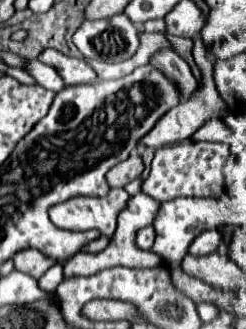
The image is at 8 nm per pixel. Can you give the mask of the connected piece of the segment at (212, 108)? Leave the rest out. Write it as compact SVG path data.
M194 40L192 49L194 60L201 70L201 86L193 92L191 98L187 98L185 102L181 102L179 106L175 106L173 110L169 110L169 114L165 114L157 126L153 126L153 130L149 134L145 134L145 138L141 138L141 144L151 146L151 148L163 148L163 146L171 146L171 144L179 144L187 138L193 136L193 132L197 132L205 122L209 122L211 118L225 118L229 114L227 104L223 102L223 98L219 96L215 82L213 82L213 60L209 58L202 42Z

